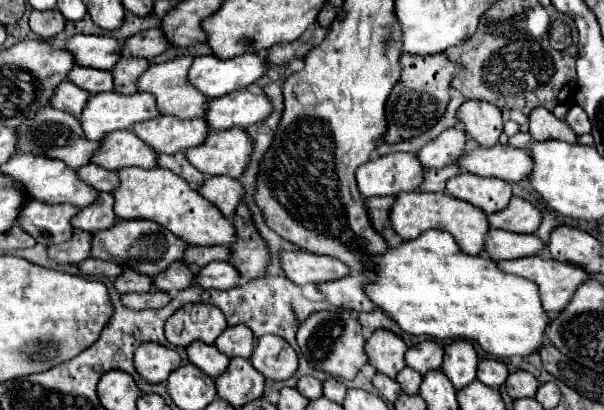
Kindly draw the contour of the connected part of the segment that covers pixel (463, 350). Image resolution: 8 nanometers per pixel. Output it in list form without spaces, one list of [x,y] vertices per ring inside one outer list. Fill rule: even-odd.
[[[456,340],[444,348],[442,372],[448,376],[448,380],[456,390],[476,380],[476,366],[478,366],[478,356],[472,342]]]

